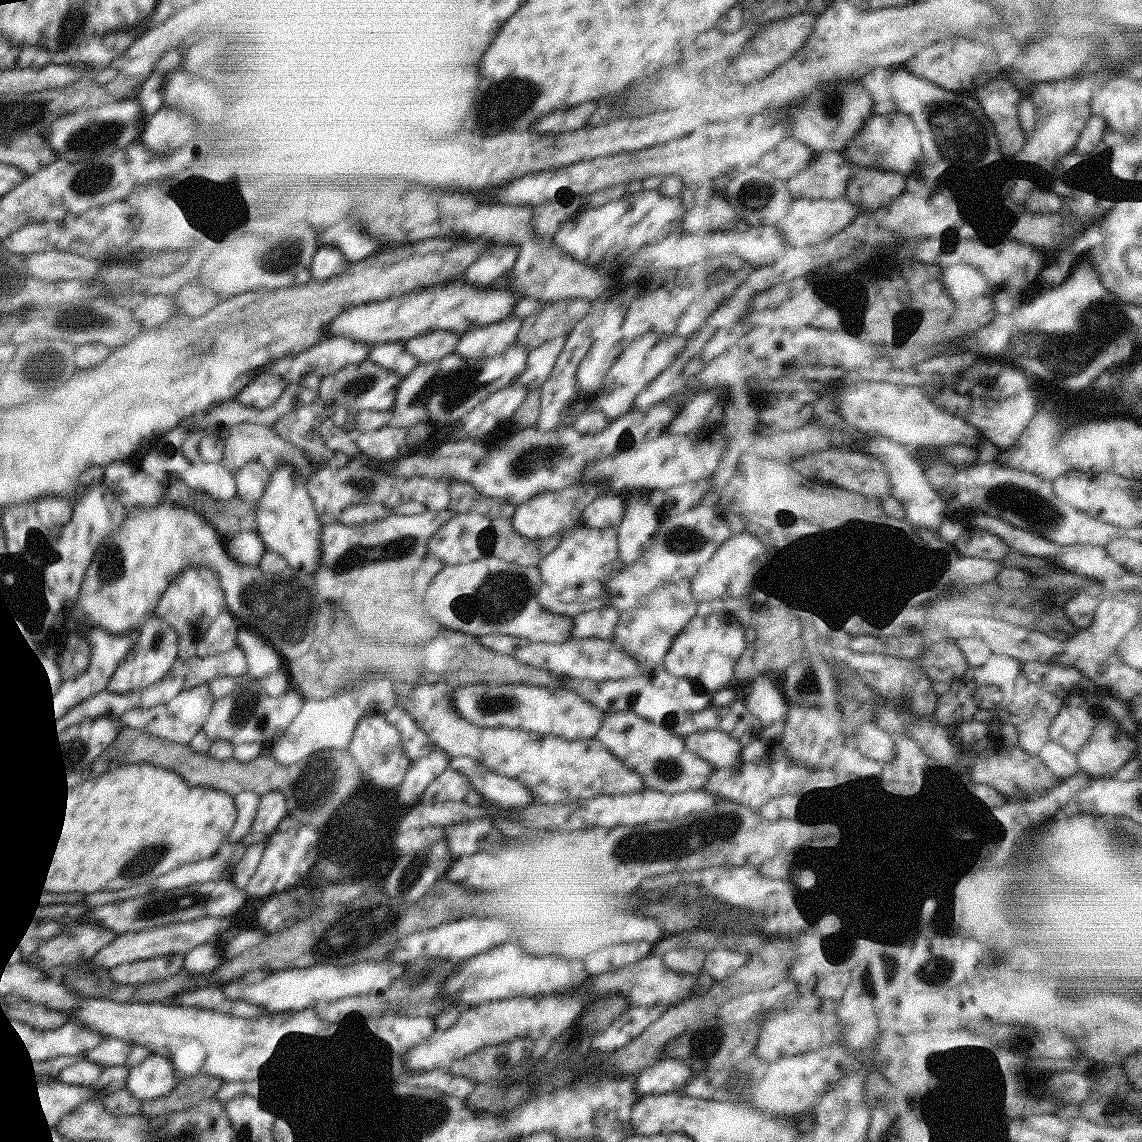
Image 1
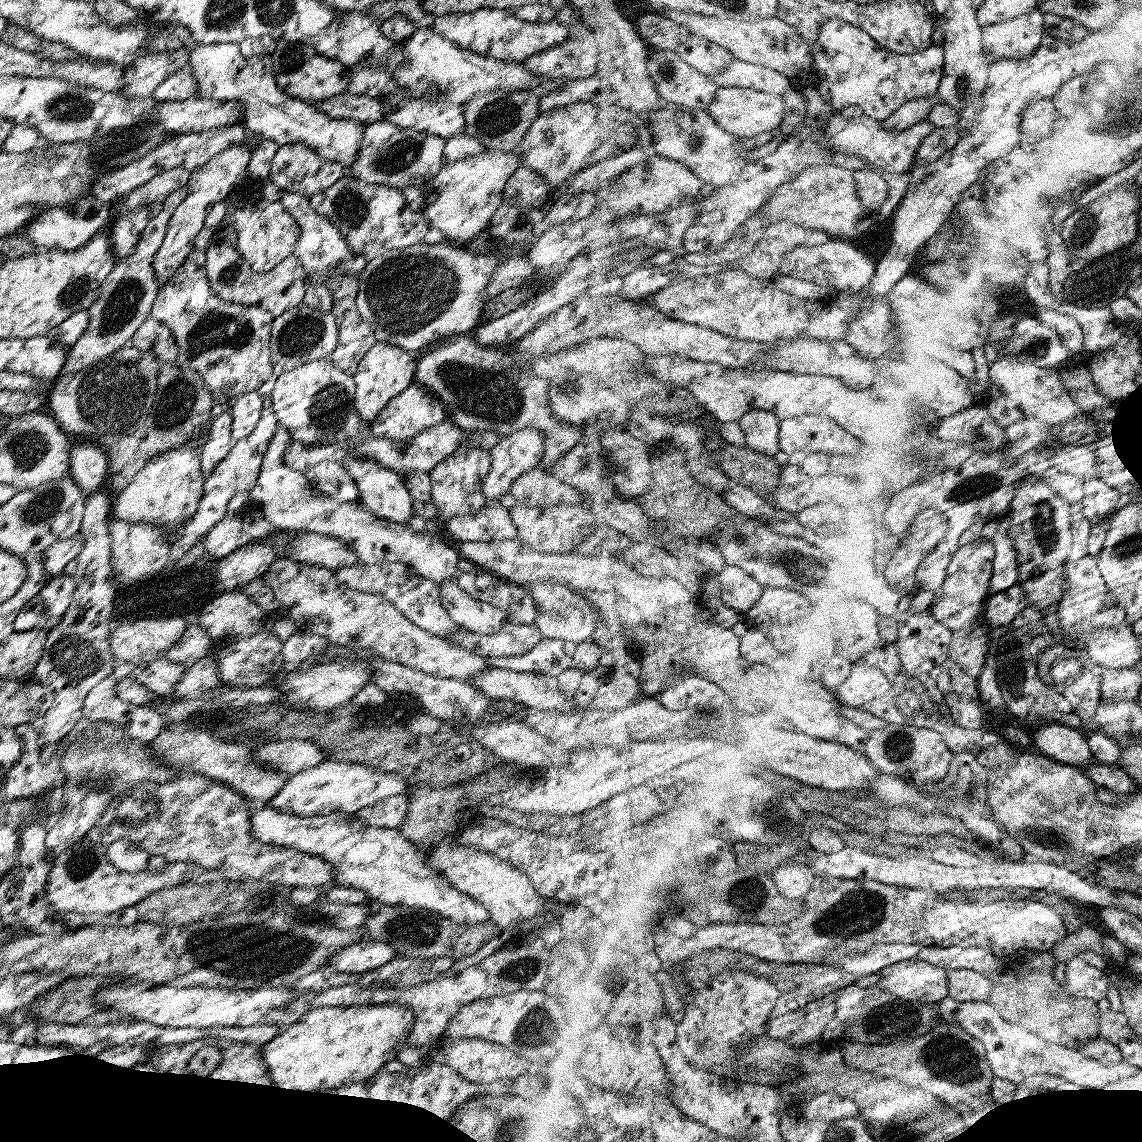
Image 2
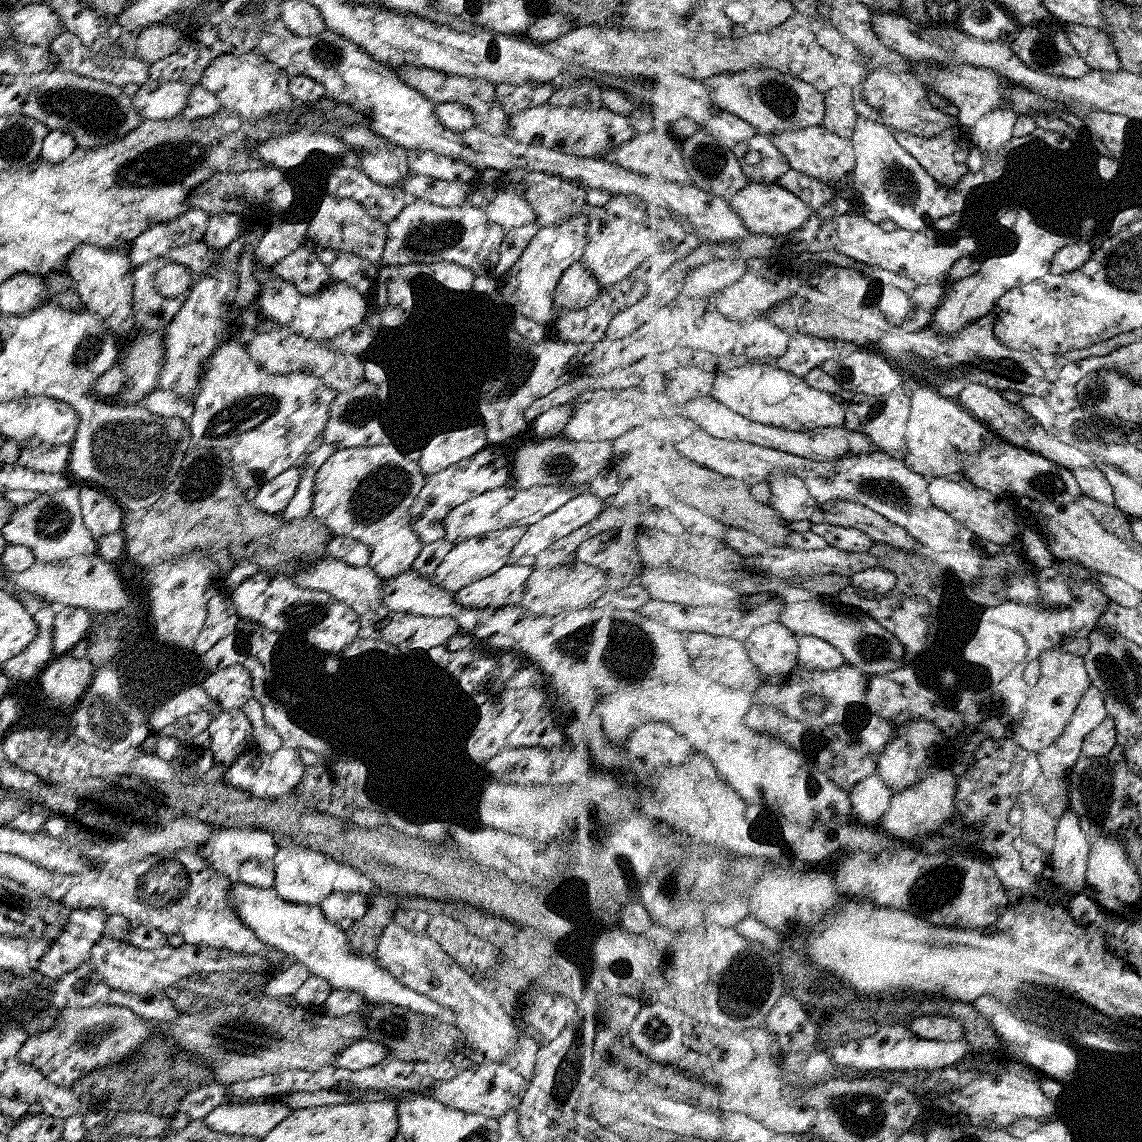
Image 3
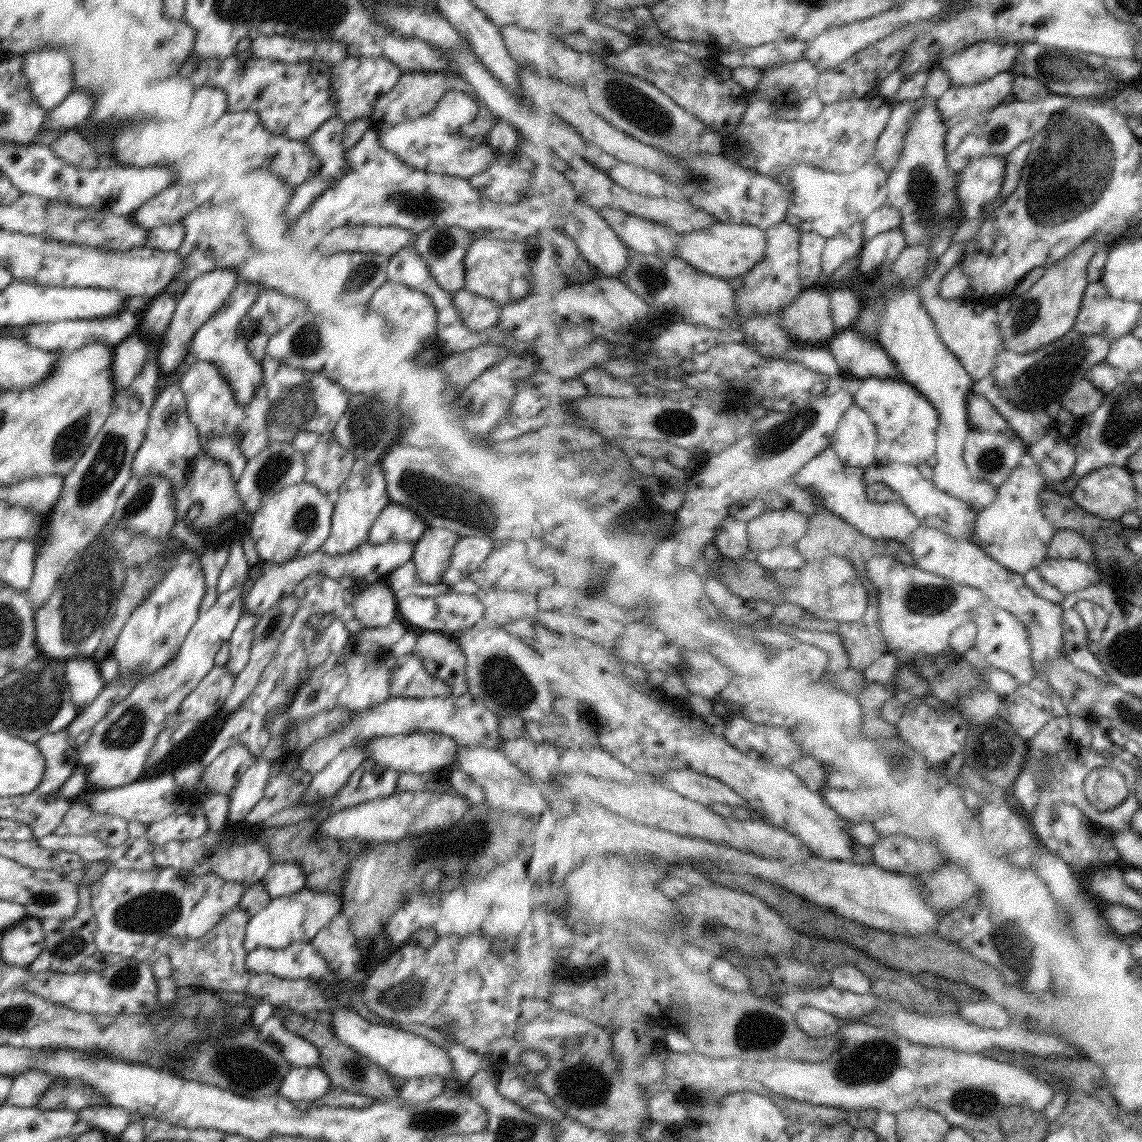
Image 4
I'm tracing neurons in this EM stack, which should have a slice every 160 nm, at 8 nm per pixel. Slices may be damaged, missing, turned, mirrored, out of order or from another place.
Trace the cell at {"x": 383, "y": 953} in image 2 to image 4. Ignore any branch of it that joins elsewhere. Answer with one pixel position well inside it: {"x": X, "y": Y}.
{"x": 306, "y": 1084}

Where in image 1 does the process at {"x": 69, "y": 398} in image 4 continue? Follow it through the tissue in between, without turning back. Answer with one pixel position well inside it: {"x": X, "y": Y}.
{"x": 283, "y": 610}

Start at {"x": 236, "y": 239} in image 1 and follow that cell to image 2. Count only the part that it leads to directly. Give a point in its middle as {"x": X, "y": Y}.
{"x": 220, "y": 72}

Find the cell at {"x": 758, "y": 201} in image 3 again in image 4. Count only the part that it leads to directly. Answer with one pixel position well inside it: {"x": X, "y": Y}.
{"x": 730, "y": 251}

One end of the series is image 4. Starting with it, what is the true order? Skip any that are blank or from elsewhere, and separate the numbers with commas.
4, 2, 3, 1

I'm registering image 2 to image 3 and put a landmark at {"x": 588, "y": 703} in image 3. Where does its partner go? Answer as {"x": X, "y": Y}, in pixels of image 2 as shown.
{"x": 621, "y": 647}

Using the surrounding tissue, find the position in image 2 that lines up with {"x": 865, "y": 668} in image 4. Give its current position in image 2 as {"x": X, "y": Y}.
{"x": 885, "y": 560}

